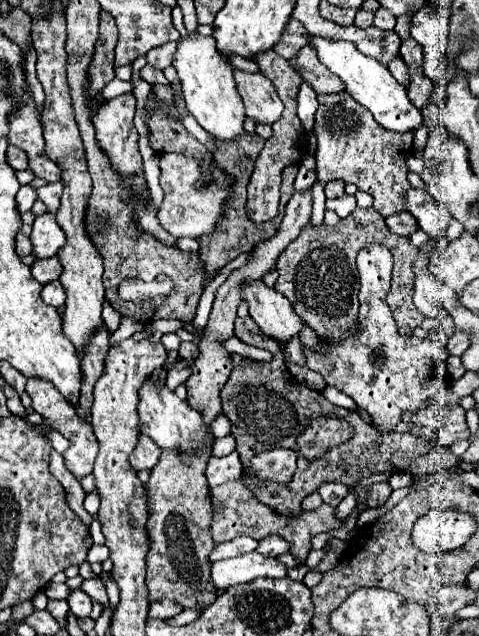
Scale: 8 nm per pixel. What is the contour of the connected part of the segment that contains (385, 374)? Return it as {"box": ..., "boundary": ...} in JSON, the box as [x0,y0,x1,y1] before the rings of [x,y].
{"box":[304,243,447,435],"boundary":[[[370,243],[358,251],[356,257],[360,273],[360,331],[356,337],[348,337],[340,345],[328,345],[328,355],[318,355],[304,347],[306,365],[320,373],[330,387],[336,387],[350,395],[358,407],[362,407],[370,417],[374,429],[382,435],[392,433],[402,421],[404,413],[416,413],[428,407],[428,401],[438,395],[442,387],[440,379],[447,374],[446,347],[436,345],[430,339],[400,337],[392,311],[386,303],[392,277],[392,253],[380,243]]]}

